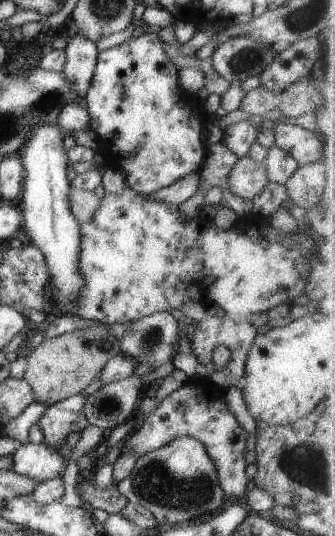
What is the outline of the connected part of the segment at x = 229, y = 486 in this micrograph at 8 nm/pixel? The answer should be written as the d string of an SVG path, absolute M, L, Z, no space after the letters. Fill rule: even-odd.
M183 384L172 392L143 421L143 425L124 443L123 450L131 450L138 458L151 451L159 450L177 437L193 437L199 439L211 460L215 463L221 488L229 499L243 499L247 492L249 479L245 475L245 448L248 432L237 421L229 410L229 406L221 400L221 396L209 394L201 386Z

